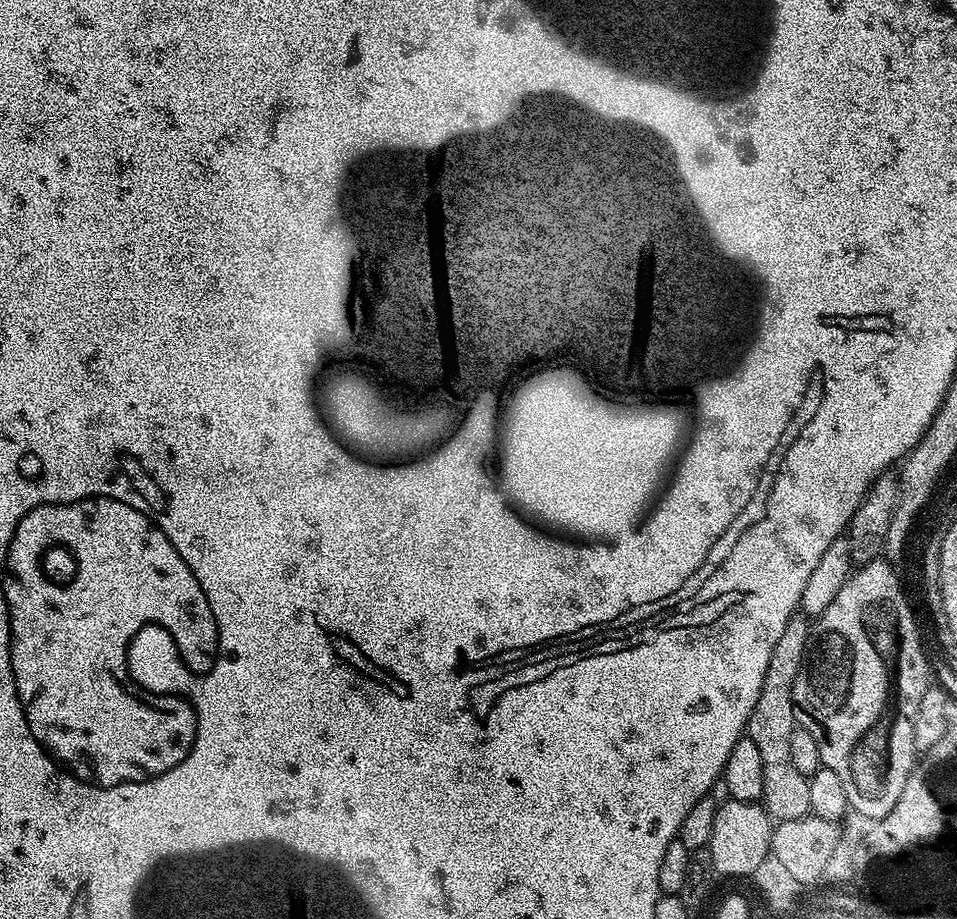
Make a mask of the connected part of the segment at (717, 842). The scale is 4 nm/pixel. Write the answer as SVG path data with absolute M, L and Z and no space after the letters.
M731 798L716 809L714 830L710 834L707 850L712 859L712 867L724 876L751 877L758 866L769 859L772 851L772 830L774 821L764 809L763 803L742 802Z

